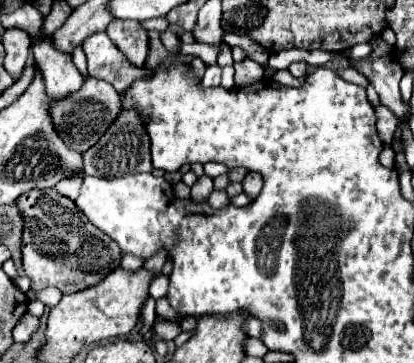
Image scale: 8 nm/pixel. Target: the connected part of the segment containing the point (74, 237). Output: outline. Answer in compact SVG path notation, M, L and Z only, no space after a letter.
M54 188L24 192L16 206L24 218L22 228L22 268L32 280L34 290L56 286L64 294L92 288L120 266L118 244L100 232L80 208Z

